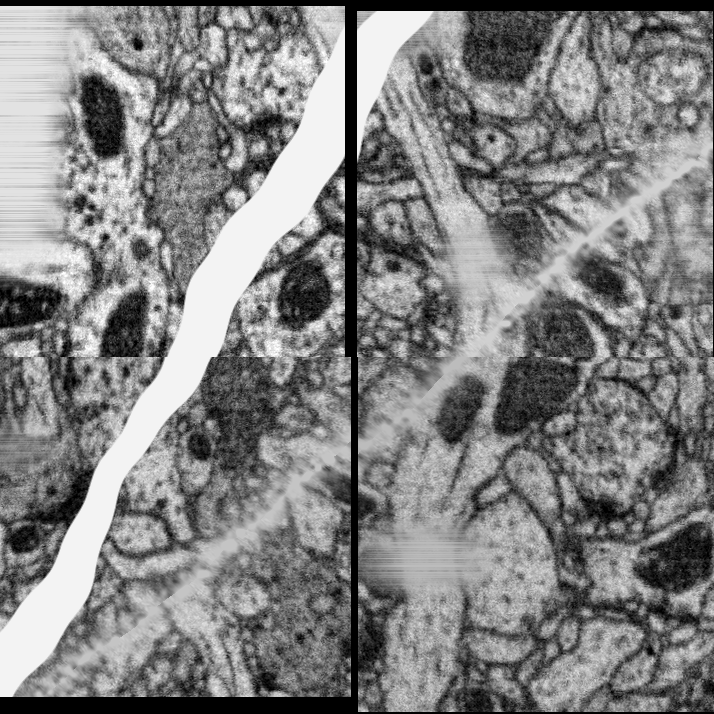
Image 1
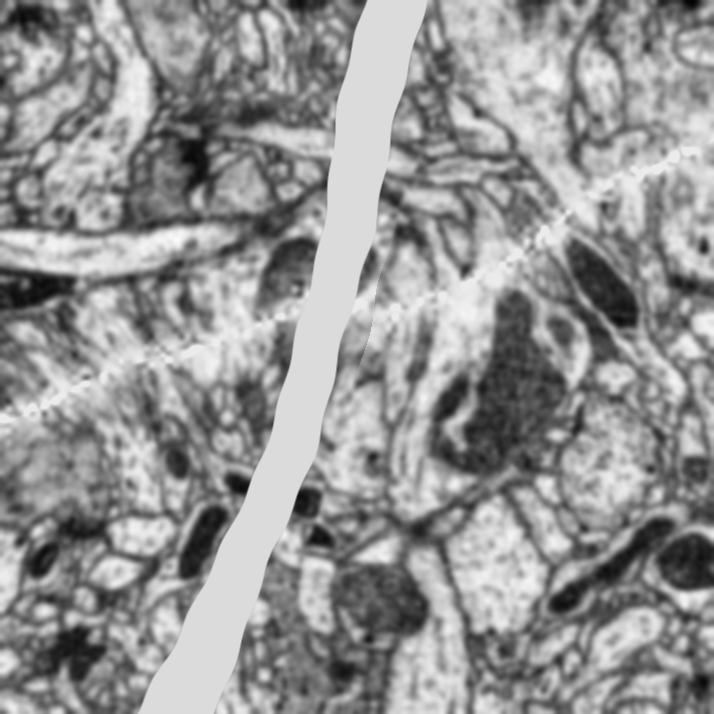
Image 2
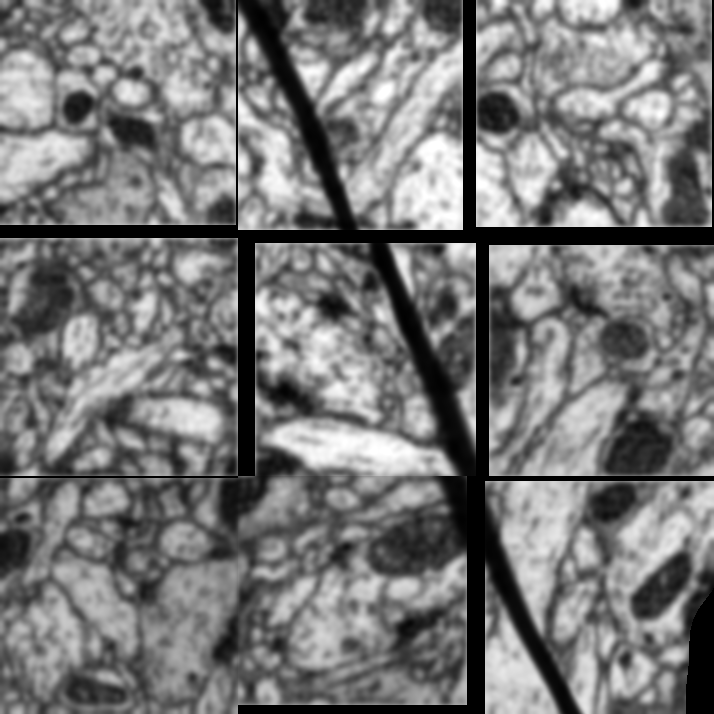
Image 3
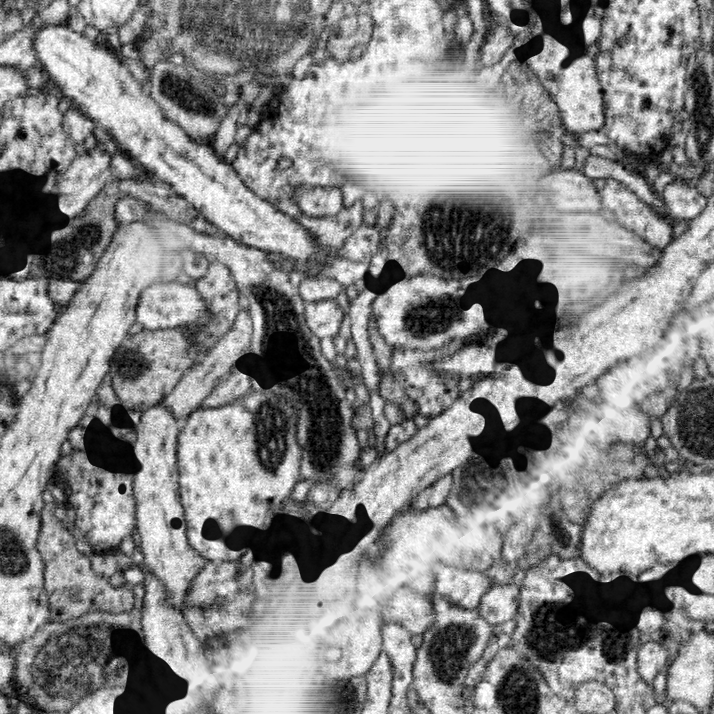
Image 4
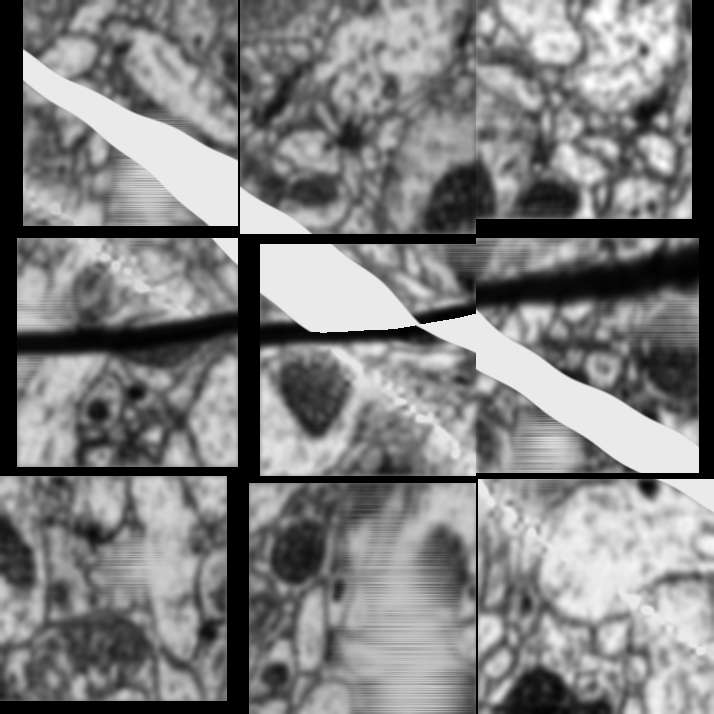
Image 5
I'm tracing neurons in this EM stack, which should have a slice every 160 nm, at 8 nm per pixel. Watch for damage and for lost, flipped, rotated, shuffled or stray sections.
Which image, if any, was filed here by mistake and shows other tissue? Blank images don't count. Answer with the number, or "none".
none

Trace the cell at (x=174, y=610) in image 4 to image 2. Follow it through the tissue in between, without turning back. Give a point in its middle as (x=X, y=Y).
(x=556, y=546)

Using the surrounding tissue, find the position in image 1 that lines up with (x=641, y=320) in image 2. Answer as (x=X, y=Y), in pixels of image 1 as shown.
(x=646, y=312)

